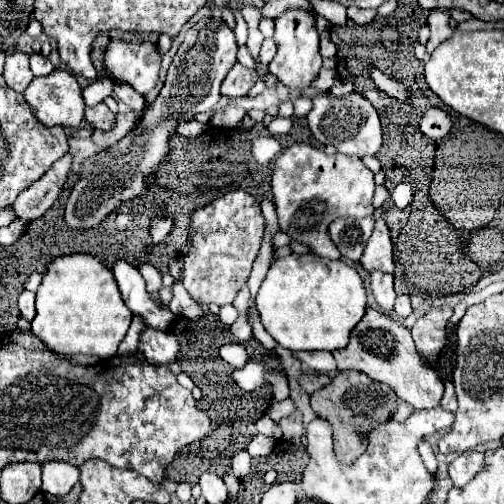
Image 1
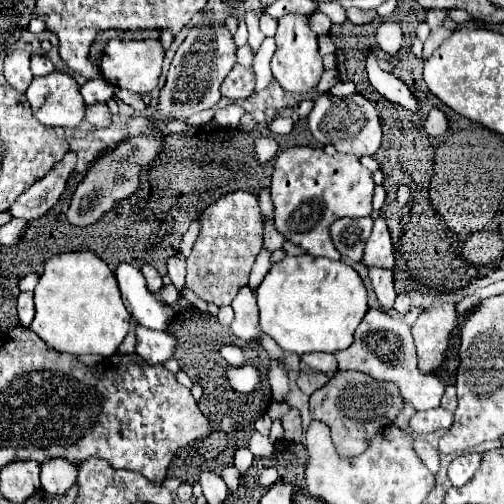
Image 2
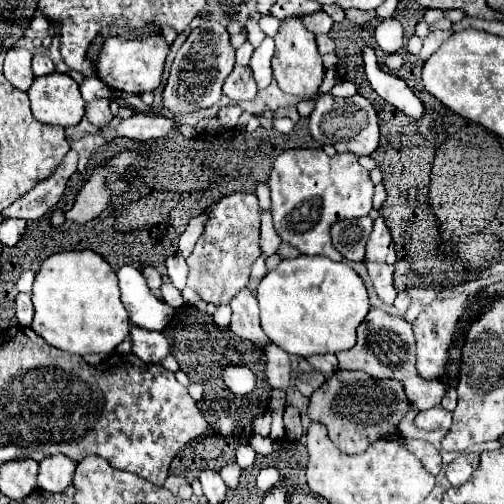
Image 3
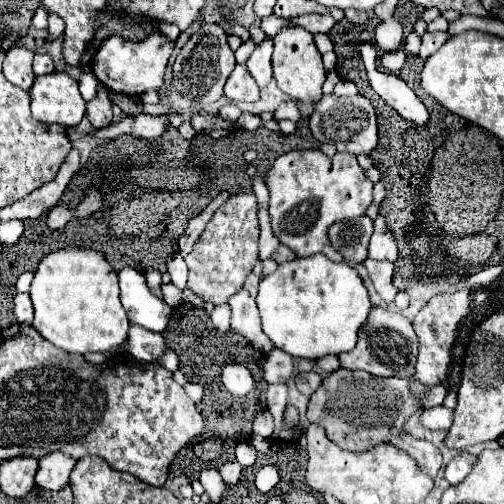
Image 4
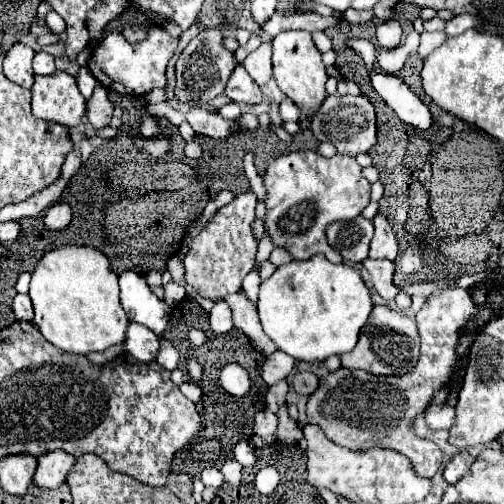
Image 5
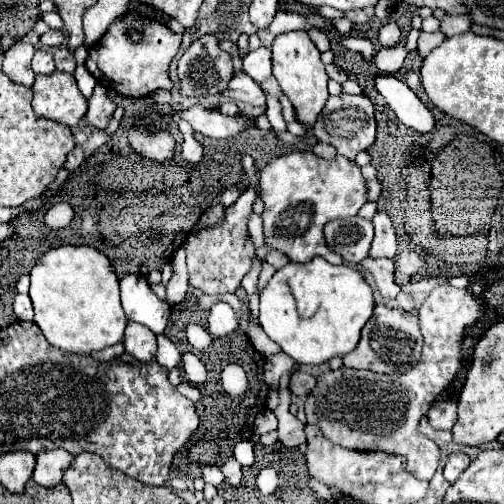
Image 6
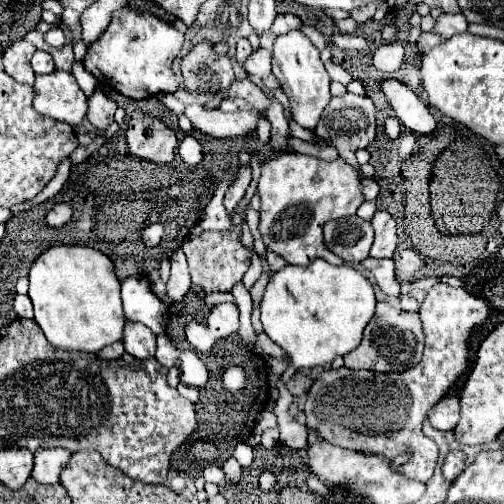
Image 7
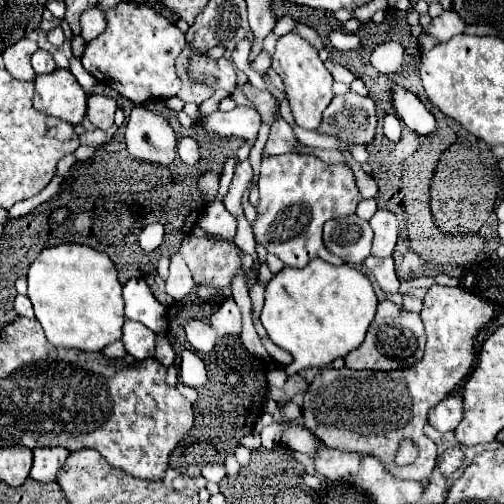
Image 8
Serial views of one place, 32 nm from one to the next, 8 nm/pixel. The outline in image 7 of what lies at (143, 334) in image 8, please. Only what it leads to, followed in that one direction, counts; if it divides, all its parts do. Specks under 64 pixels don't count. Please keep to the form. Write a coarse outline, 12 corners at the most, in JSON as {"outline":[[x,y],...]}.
{"outline":[[126,322],[122,342],[138,360],[152,358],[156,334]]}

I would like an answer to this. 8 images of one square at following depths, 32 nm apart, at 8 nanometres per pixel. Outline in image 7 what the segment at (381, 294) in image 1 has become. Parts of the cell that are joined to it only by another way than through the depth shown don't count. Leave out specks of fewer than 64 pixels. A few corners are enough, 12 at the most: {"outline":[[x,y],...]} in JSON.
{"outline":[[366,258],[362,262],[374,274],[386,296],[398,296],[394,260]]}

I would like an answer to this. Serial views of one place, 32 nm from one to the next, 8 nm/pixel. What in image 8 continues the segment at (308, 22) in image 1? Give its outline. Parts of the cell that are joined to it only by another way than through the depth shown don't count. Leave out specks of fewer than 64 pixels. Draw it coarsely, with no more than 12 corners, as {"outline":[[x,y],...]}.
{"outline":[[300,34],[280,36],[272,70],[298,126],[316,130],[332,76]]}

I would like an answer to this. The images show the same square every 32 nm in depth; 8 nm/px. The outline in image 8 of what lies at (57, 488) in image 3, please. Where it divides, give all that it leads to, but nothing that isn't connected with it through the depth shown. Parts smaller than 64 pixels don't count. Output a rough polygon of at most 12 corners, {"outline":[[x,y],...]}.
{"outline":[[36,448],[30,476],[56,482],[70,452]]}

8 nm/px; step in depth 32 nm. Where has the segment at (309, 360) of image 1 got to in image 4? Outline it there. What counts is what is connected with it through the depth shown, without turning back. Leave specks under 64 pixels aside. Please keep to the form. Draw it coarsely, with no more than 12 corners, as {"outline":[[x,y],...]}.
{"outline":[[336,356],[316,358],[316,366],[326,374],[340,368]]}

